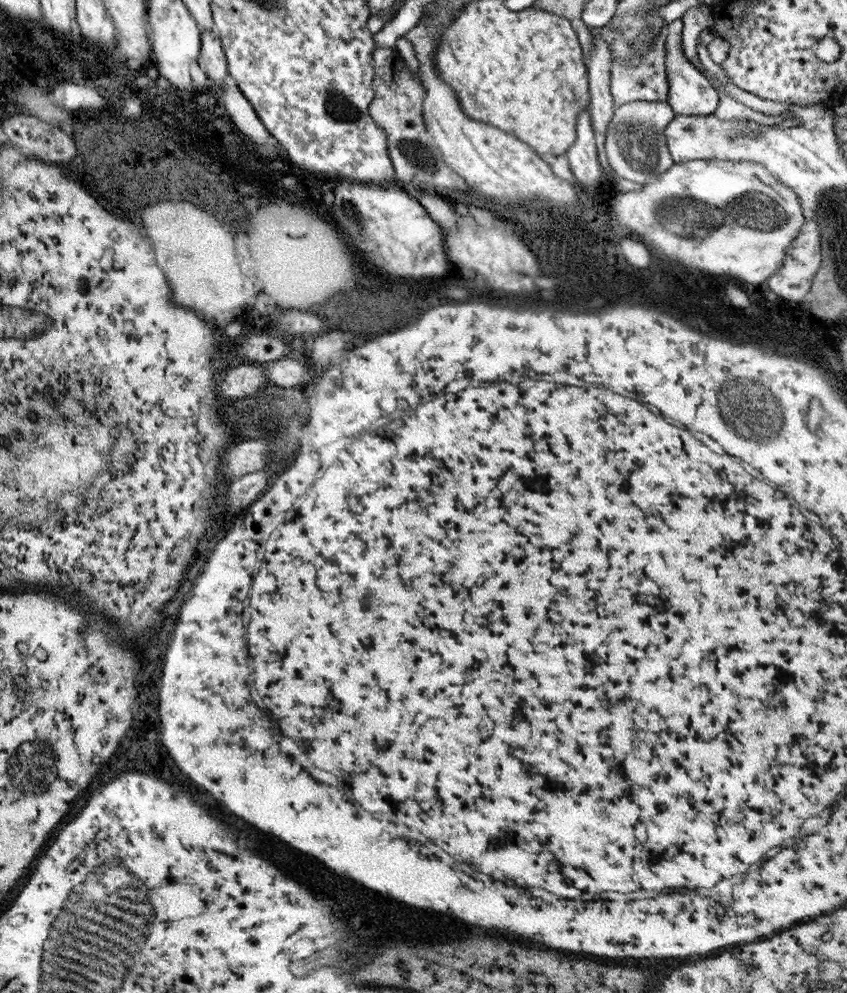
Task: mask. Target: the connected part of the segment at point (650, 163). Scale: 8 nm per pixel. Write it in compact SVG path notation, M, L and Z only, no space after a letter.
M632 101L623 105L614 102L614 114L605 136L605 151L608 162L618 179L636 183L650 182L668 170L675 162L669 154L665 129L674 120L674 111L668 104Z

